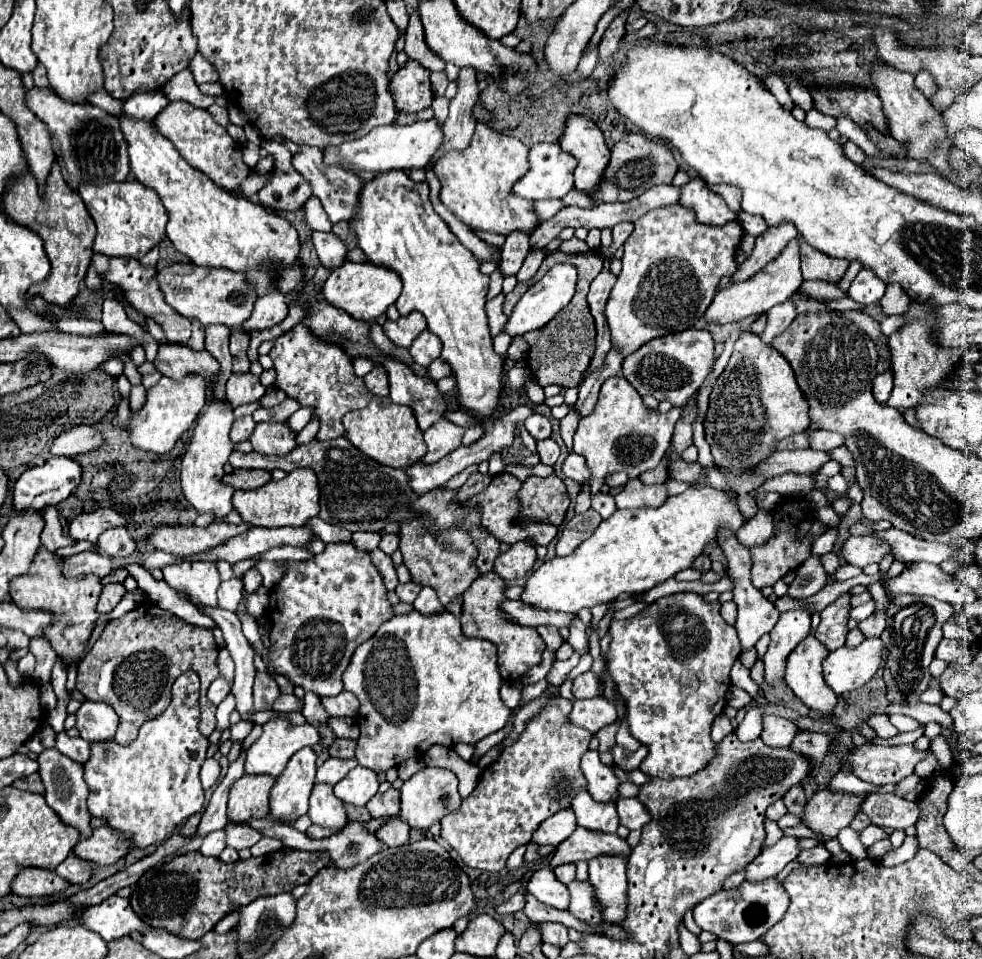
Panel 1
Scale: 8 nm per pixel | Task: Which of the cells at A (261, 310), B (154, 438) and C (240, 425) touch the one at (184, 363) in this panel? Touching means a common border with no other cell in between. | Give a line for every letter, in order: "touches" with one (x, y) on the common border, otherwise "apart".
A: apart
B: touches (185, 375)
C: apart

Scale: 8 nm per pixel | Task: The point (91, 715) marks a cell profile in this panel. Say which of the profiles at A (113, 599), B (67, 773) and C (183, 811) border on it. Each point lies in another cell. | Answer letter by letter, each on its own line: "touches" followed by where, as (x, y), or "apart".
A: apart
B: apart
C: touches (101, 740)

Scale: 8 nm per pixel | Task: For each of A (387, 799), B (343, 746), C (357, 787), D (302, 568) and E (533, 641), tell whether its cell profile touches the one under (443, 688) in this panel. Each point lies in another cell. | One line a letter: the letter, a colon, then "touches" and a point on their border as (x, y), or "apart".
A: apart
B: touches (355, 749)
C: touches (366, 768)
D: touches (358, 646)
E: touches (488, 641)

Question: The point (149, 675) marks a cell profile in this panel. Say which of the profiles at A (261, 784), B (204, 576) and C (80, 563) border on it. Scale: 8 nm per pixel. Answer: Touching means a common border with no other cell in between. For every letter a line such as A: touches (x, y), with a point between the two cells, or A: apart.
A: apart
B: apart
C: apart

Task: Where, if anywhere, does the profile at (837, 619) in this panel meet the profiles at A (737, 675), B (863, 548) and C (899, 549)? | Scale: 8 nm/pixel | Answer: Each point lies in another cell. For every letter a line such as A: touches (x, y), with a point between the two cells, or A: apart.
A: apart
B: apart
C: apart

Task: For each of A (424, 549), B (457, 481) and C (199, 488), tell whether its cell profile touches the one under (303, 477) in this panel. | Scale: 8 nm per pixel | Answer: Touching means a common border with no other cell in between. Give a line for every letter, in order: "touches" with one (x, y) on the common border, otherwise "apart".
A: touches (317, 482)
B: apart
C: touches (231, 500)

